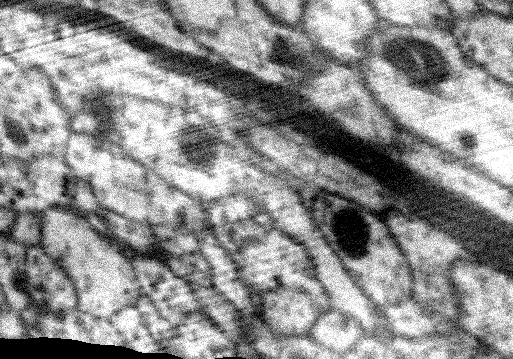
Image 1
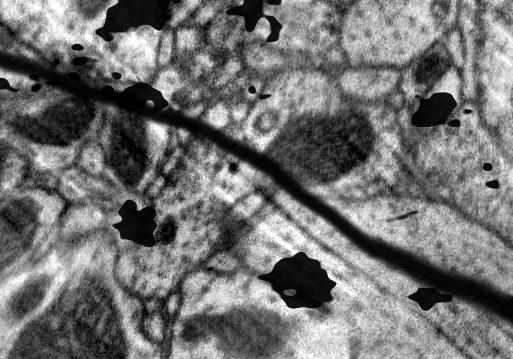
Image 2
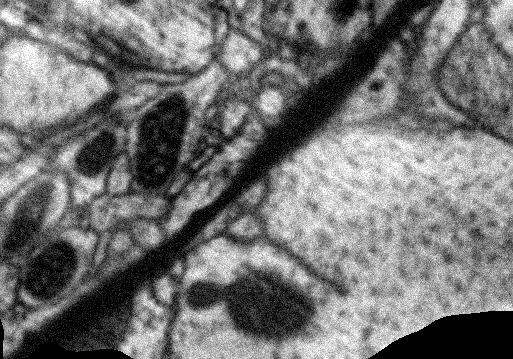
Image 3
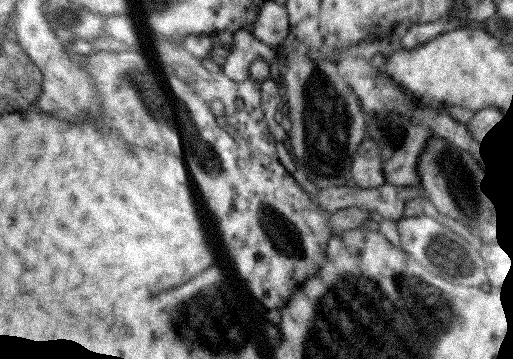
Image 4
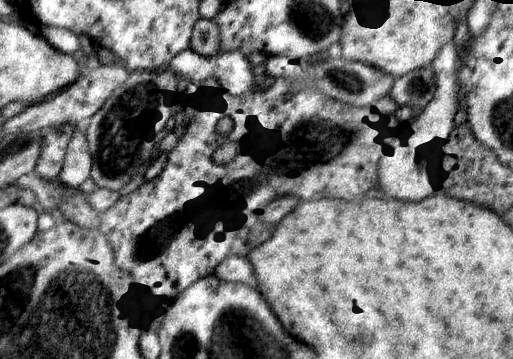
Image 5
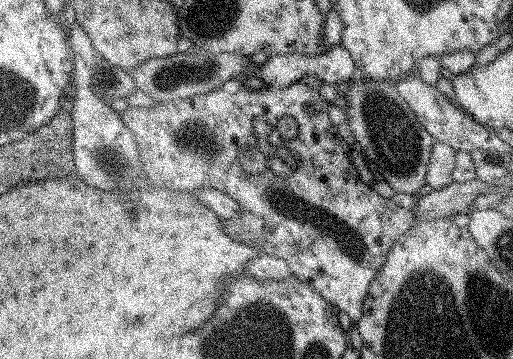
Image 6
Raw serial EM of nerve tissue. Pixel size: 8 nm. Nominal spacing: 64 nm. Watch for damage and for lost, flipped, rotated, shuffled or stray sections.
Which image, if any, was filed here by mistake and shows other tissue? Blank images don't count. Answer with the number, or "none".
1

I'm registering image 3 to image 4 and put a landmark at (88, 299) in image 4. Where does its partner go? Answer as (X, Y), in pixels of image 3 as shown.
(403, 297)

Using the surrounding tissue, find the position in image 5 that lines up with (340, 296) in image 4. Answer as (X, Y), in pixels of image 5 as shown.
(89, 293)

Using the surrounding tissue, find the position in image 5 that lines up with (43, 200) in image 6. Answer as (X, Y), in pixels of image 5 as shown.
(461, 228)

